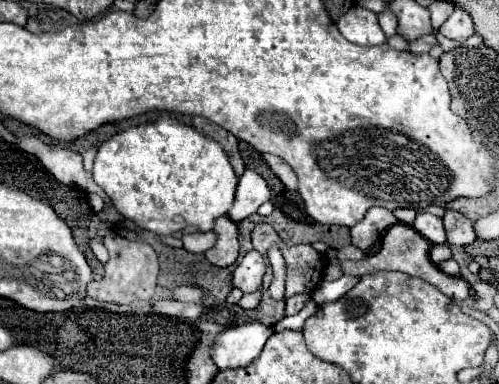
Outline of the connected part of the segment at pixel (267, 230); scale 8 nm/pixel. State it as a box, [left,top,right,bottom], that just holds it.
[251,223,279,257]

